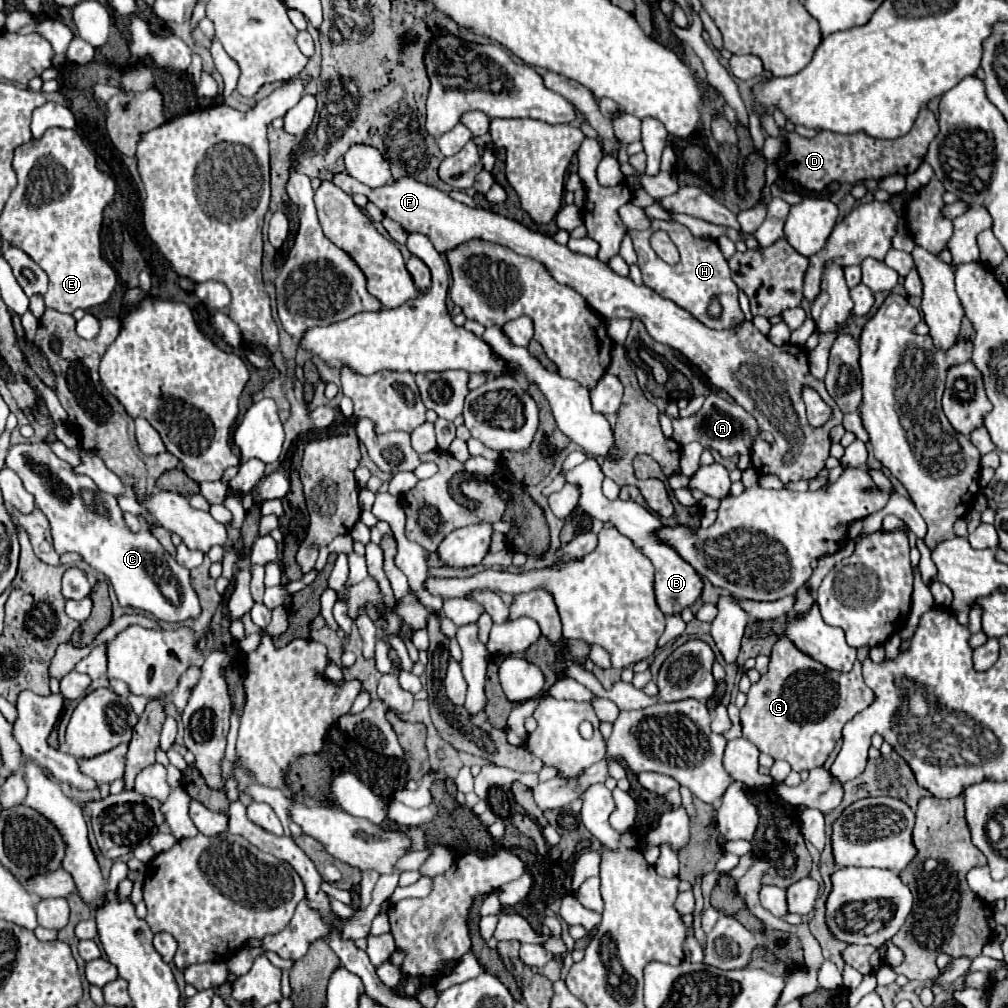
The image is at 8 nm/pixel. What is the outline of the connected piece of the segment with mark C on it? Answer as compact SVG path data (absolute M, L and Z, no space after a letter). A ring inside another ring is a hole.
M45 442L9 446L5 464L17 472L25 490L33 494L35 506L47 516L55 552L81 554L91 568L107 576L121 606L141 608L169 624L199 618L201 604L191 586L189 570L177 564L147 528L137 534L129 532L115 498L101 492L89 476L75 476L71 466L57 458ZM161 588L175 592L167 598Z

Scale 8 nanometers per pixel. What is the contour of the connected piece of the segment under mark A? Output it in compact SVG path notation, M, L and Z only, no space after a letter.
M709 394L705 398L703 408L695 416L673 420L673 440L679 442L679 446L685 446L689 442L699 442L701 446L705 446L709 450L717 450L723 458L751 454L751 446L755 444L755 440L759 440L759 438L765 440L767 434L769 432L759 430L755 418L751 414L747 414L741 406L719 398L717 394Z

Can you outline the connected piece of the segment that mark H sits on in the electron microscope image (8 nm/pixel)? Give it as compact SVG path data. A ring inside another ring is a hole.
M653 220L649 230L643 230L643 232L629 230L629 234L631 234L633 244L635 244L635 252L637 252L637 258L639 258L639 268L641 268L641 274L643 274L643 282L649 288L653 288L661 296L673 300L677 306L681 306L683 310L693 314L699 322L703 322L709 328L725 330L725 328L733 328L733 326L737 326L739 322L745 320L743 312L739 308L739 302L737 302L737 286L731 280L731 270L729 270L727 260L721 254L715 240L695 238L683 224L679 224L679 222L661 222L661 220ZM657 230L665 230L669 234L669 238L673 240L673 244L677 246L677 250L679 250L679 262L677 264L671 266L671 264L663 262L655 254L655 250L651 248L649 238ZM713 298L717 298L719 304L721 304L719 318L713 318L707 312Z

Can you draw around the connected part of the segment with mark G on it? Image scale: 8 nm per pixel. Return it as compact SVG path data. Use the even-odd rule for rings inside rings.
M779 634L771 650L767 674L751 684L747 704L741 708L743 738L753 742L763 754L789 762L795 772L813 770L823 766L833 752L845 722L873 700L873 690L861 678L859 662L847 674L829 670L803 654L785 634Z

